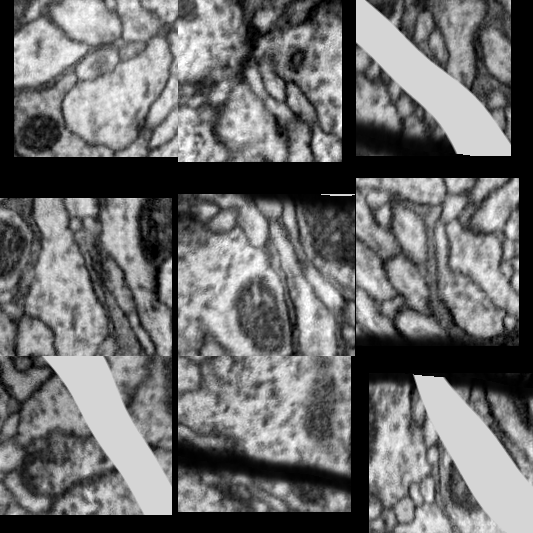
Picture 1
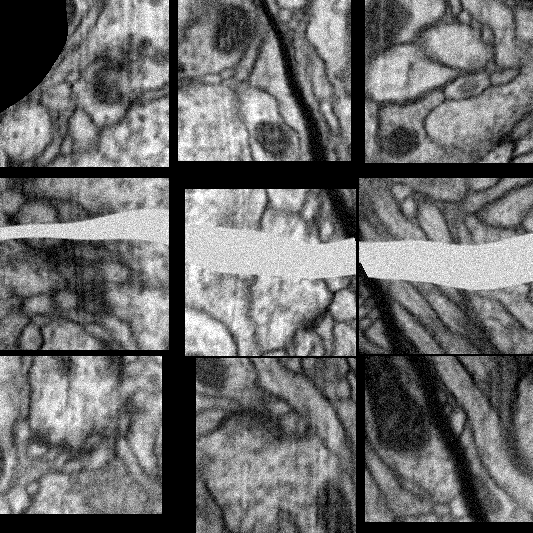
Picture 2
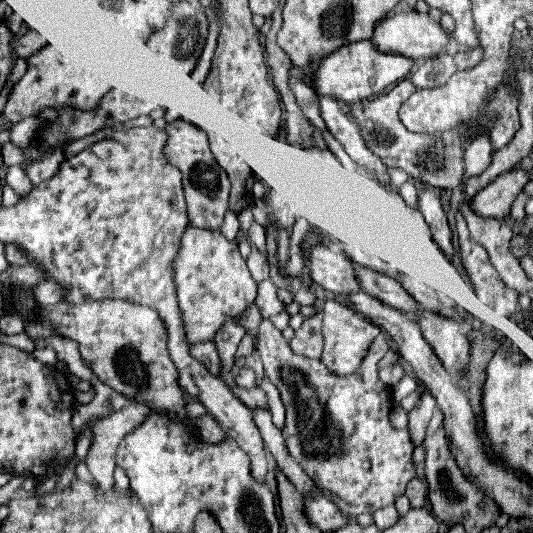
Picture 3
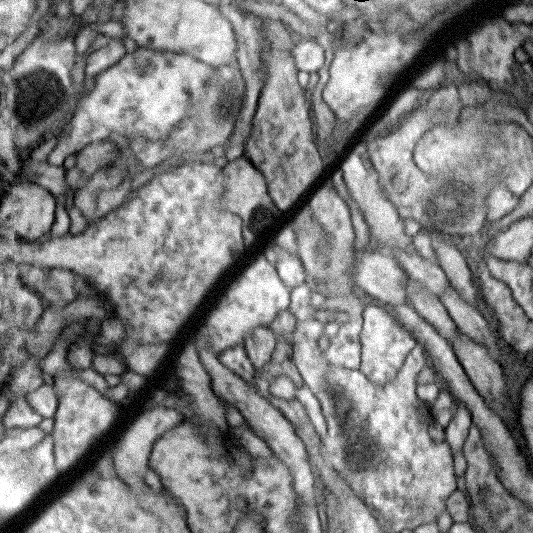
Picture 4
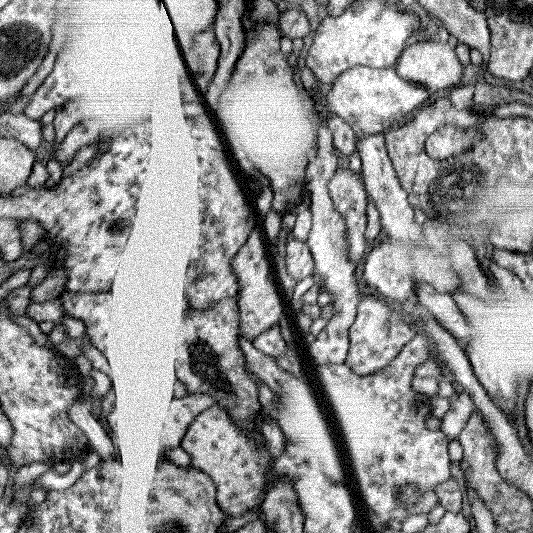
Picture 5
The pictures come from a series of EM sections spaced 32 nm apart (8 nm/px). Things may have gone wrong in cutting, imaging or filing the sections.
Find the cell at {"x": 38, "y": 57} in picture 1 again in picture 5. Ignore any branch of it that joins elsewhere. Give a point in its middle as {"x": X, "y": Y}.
{"x": 369, "y": 100}

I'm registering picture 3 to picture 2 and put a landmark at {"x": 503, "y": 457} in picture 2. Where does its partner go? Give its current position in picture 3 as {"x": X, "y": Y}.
{"x": 470, "y": 445}

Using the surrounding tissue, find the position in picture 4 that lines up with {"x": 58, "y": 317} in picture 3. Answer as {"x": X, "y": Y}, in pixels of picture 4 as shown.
{"x": 128, "y": 353}

